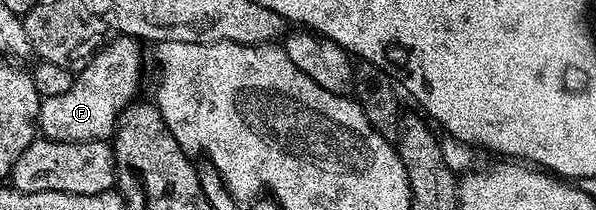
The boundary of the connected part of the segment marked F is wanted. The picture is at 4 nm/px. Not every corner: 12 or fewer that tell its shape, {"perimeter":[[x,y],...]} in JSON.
{"perimeter":[[114,39],[66,93],[41,98],[38,131],[111,140],[139,96],[141,44]]}

